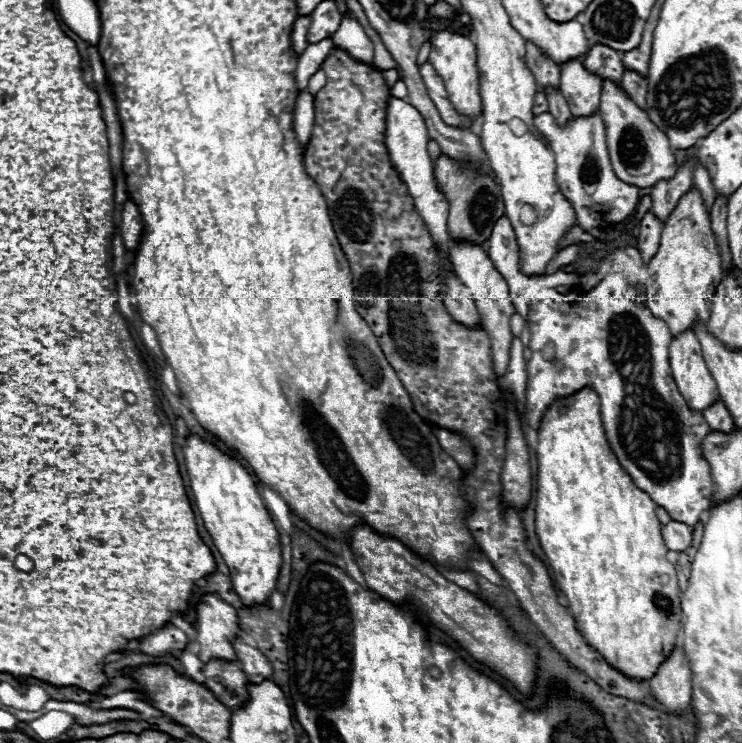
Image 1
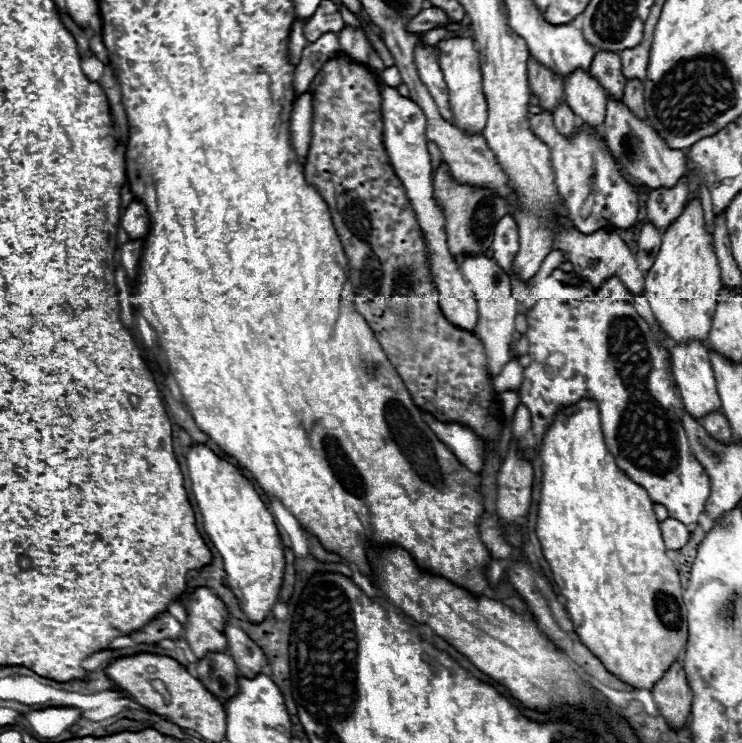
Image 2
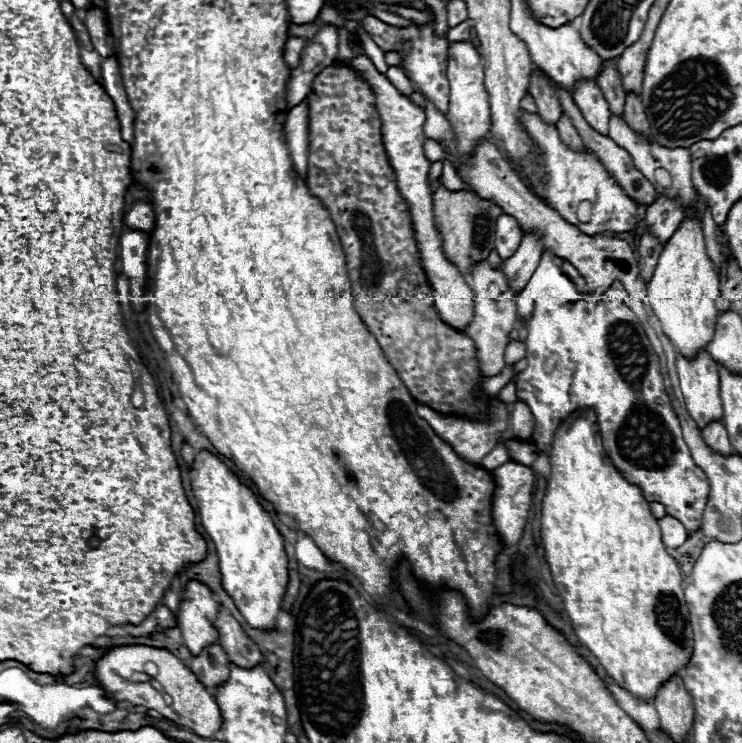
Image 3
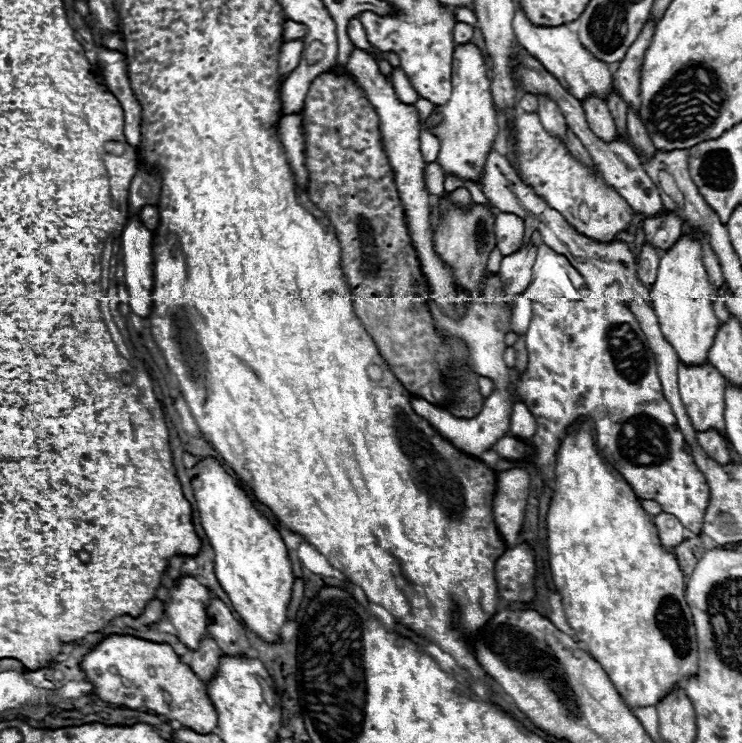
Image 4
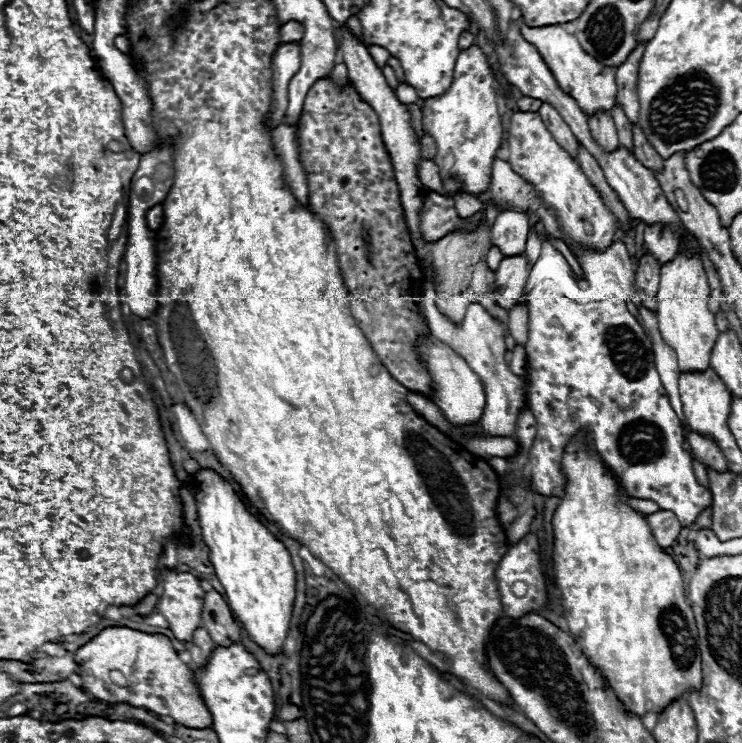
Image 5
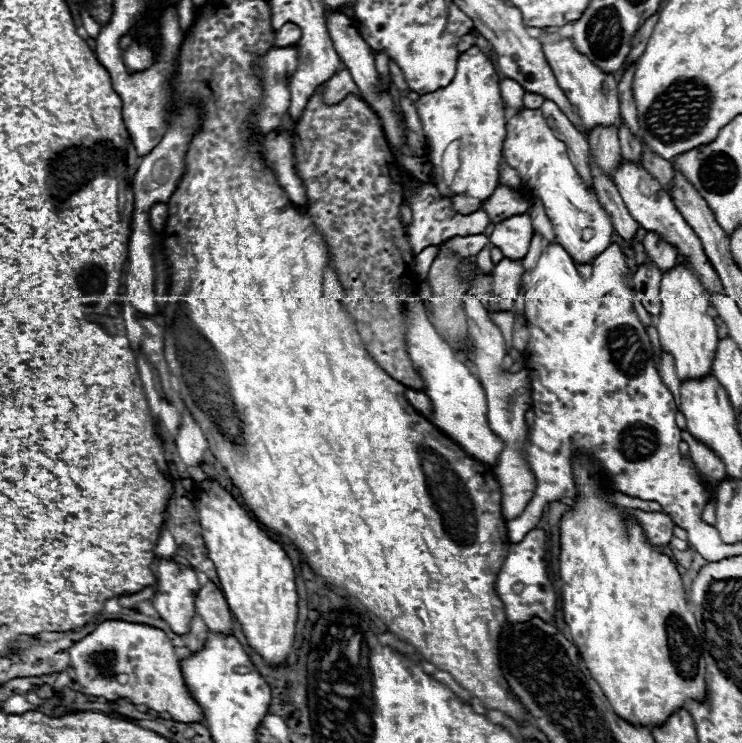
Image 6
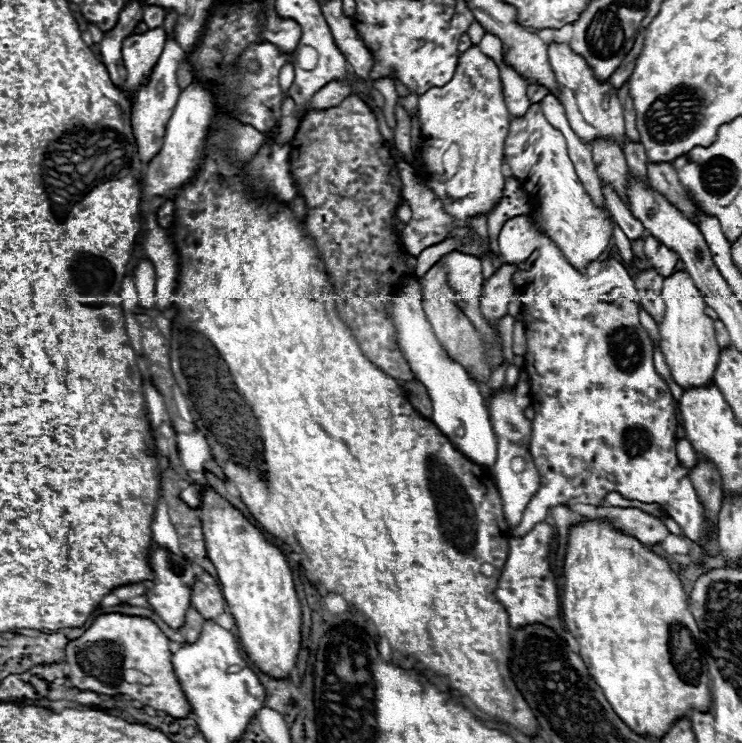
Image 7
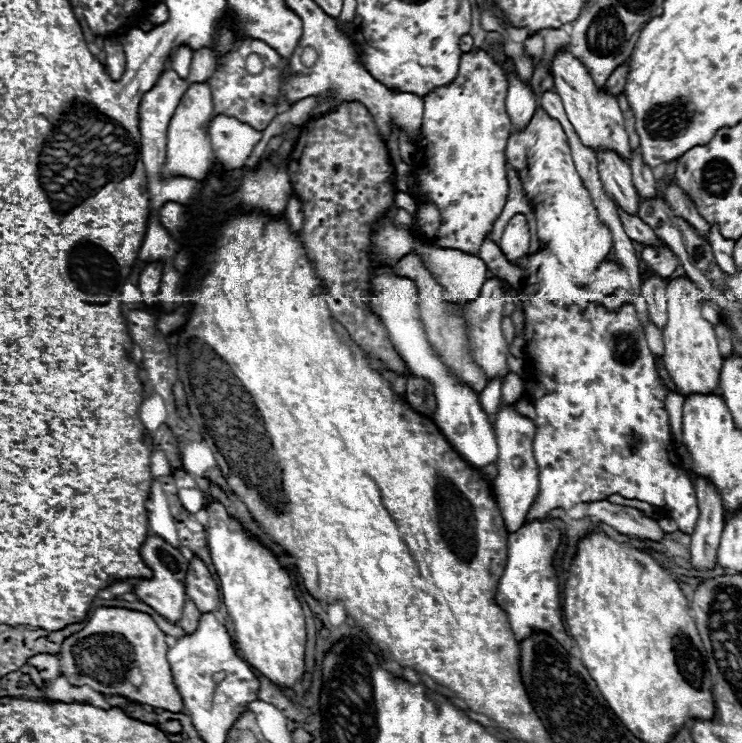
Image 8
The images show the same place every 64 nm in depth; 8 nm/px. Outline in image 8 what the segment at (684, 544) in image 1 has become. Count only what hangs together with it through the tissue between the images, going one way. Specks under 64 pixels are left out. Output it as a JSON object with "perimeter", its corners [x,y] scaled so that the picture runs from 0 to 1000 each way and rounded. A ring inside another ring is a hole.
{"perimeter":[[[803,673],[803,676],[787,676],[790,692],[811,700],[822,711],[827,711],[836,719],[857,721],[857,724],[876,724],[876,727],[892,727],[895,716],[889,713],[887,703],[868,694],[857,684],[844,684],[833,678],[822,678],[819,673]]]}

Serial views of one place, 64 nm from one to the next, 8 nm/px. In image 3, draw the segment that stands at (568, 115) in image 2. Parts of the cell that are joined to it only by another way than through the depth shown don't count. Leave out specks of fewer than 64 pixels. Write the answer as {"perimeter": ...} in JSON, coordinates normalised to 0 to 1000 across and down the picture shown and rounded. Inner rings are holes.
{"perimeter":[[[757,153],[757,159],[755,159],[755,164],[752,164],[752,178],[755,178],[757,191],[760,191],[765,199],[771,199],[771,202],[787,202],[784,188],[782,188],[776,172],[771,170],[768,159],[763,159],[760,153]]]}

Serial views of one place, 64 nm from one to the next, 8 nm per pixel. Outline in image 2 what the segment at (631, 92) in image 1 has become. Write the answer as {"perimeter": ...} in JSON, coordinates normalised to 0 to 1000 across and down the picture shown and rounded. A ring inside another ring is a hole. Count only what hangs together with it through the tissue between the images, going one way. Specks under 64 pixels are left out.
{"perimeter":[[[844,110],[841,116],[841,140],[852,148],[854,156],[860,156],[863,162],[871,162],[871,151],[868,151],[868,113],[865,110]]]}

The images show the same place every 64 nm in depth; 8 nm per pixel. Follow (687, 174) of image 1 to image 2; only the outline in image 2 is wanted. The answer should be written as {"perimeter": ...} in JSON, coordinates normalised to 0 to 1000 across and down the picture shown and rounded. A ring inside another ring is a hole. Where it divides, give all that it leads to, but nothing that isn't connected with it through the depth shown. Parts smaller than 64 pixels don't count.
{"perimeter":[[[927,242],[914,245],[908,253],[879,256],[871,272],[871,296],[884,304],[884,310],[898,312],[900,304],[919,288],[927,272]]]}

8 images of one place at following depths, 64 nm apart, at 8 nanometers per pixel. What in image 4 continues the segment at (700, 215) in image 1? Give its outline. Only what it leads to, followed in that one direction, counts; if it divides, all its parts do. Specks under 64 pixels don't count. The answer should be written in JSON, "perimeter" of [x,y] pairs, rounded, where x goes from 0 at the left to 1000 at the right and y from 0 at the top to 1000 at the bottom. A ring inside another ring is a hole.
{"perimeter":[[[930,315],[919,318],[911,331],[906,331],[900,342],[889,347],[887,374],[881,380],[876,401],[895,455],[908,466],[916,487],[925,493],[951,490],[954,485],[954,471],[960,468],[968,447],[968,431],[960,415],[962,398],[965,393],[957,385],[954,366],[946,355],[943,323]]]}

